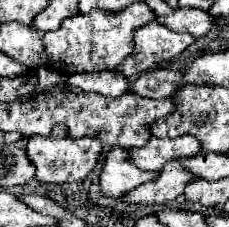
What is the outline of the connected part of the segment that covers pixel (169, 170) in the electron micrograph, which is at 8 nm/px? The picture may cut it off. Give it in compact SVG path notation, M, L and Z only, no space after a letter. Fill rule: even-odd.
M173 160L167 164L167 168L163 168L159 172L159 178L137 186L135 190L127 192L121 200L125 204L135 204L135 206L167 204L181 196L185 184L189 180L193 180L193 176L189 176L185 170L181 170L181 164L177 164L177 160Z

